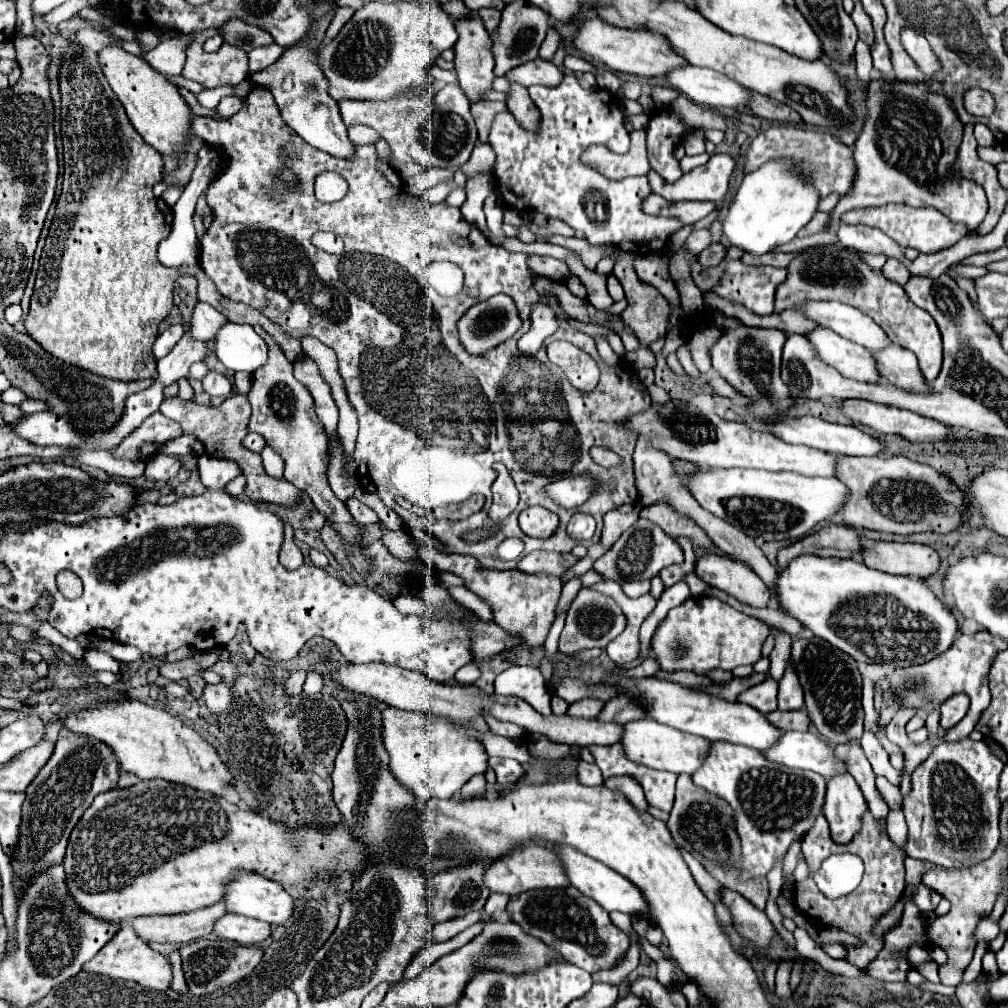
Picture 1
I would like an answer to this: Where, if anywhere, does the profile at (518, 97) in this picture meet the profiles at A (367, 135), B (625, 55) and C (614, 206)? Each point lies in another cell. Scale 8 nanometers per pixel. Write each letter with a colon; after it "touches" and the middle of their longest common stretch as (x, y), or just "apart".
A: apart
B: apart
C: touches (539, 115)

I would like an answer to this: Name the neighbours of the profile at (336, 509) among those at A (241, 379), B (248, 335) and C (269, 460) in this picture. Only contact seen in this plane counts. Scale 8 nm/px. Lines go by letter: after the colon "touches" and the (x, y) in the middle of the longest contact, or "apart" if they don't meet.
A: touches (251, 384)
B: touches (267, 348)
C: touches (278, 455)

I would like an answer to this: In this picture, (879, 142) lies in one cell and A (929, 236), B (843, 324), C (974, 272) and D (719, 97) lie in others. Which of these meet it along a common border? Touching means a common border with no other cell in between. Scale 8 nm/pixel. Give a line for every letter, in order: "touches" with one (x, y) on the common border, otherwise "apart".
A: touches (913, 206)
B: apart
C: apart
D: apart

